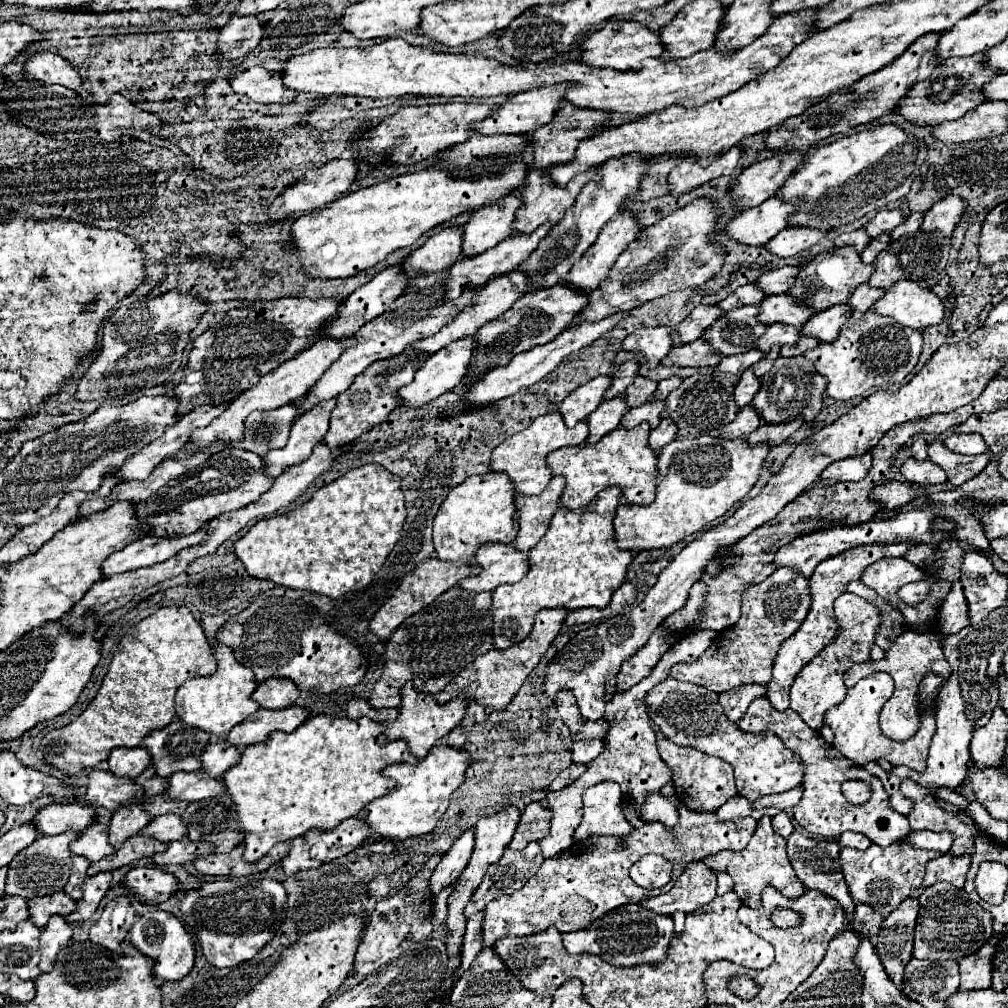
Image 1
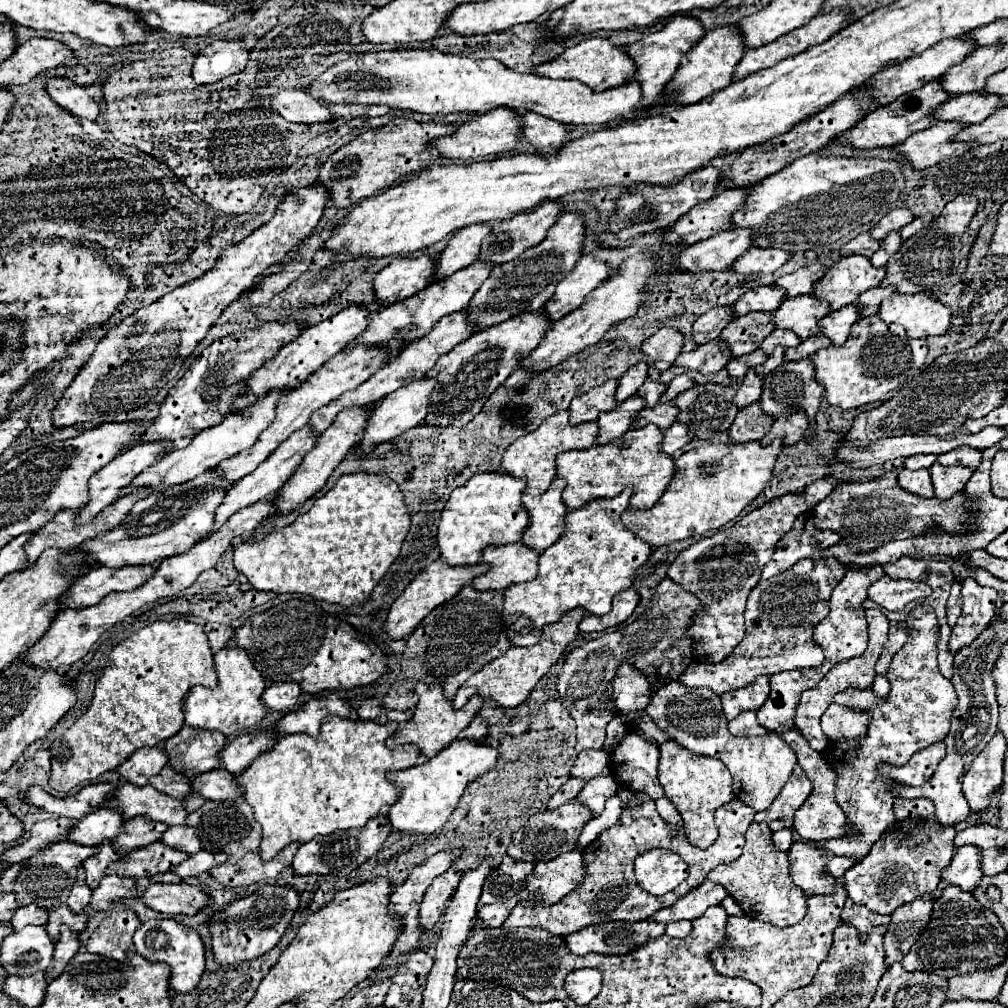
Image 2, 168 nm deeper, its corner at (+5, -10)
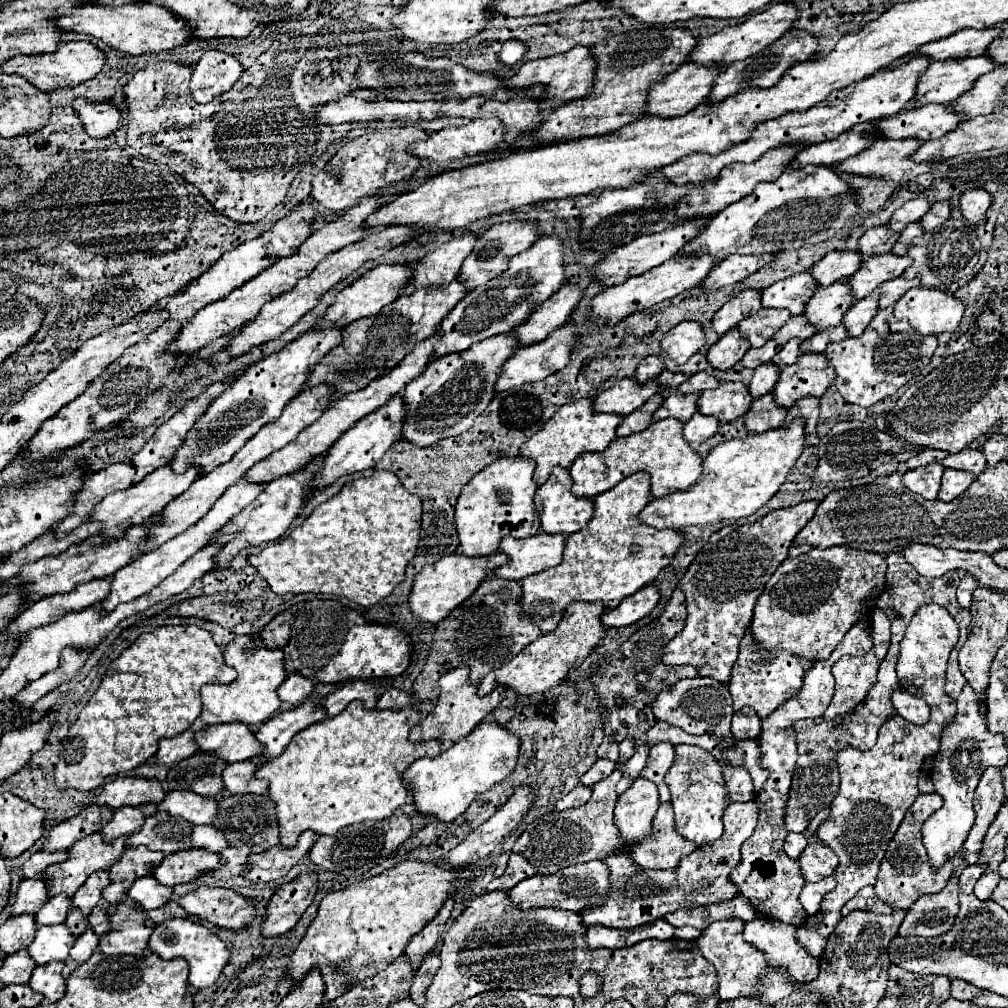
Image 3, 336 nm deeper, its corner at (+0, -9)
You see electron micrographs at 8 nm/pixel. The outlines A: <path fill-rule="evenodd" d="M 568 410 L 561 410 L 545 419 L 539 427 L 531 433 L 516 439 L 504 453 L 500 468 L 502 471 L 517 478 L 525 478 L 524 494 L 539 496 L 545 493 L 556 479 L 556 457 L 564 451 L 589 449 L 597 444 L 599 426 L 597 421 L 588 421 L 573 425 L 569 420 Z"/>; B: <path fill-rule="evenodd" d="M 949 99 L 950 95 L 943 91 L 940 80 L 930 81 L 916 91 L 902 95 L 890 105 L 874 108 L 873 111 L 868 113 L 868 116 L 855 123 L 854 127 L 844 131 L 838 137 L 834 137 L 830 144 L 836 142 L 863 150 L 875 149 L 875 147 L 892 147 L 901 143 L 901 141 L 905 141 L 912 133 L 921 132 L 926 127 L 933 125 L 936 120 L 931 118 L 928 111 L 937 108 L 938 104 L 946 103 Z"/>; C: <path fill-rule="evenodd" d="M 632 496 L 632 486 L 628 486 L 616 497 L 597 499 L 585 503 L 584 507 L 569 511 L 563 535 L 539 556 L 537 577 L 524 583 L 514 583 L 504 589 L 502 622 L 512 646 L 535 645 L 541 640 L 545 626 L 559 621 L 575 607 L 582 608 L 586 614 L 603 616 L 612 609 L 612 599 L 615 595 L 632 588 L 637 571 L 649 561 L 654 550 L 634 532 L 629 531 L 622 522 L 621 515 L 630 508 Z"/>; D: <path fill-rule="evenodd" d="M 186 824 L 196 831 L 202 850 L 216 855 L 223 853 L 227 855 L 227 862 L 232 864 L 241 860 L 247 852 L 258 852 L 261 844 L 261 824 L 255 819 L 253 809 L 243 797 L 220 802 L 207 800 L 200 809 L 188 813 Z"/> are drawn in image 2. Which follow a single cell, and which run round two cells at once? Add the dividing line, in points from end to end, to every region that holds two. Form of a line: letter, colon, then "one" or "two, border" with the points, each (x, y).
A: one
B: one
C: one
D: one

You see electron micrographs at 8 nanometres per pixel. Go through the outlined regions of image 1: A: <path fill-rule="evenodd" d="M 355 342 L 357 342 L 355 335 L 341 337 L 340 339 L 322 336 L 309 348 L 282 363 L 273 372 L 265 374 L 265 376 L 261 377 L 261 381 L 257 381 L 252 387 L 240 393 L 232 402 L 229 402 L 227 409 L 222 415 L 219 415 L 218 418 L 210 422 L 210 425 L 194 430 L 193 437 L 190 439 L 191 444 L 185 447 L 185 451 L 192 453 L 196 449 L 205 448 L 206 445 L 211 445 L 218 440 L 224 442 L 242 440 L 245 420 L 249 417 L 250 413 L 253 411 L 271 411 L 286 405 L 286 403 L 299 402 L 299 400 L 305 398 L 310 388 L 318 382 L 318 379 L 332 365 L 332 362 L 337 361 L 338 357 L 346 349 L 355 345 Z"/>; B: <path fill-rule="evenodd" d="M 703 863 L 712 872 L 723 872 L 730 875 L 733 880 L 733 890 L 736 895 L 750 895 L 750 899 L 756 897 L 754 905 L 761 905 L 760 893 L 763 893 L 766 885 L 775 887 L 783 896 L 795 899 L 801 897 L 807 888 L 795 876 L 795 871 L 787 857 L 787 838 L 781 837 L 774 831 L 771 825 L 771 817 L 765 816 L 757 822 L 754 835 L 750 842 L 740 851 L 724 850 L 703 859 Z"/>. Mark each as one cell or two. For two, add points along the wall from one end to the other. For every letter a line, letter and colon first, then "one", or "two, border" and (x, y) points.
A: one
B: one

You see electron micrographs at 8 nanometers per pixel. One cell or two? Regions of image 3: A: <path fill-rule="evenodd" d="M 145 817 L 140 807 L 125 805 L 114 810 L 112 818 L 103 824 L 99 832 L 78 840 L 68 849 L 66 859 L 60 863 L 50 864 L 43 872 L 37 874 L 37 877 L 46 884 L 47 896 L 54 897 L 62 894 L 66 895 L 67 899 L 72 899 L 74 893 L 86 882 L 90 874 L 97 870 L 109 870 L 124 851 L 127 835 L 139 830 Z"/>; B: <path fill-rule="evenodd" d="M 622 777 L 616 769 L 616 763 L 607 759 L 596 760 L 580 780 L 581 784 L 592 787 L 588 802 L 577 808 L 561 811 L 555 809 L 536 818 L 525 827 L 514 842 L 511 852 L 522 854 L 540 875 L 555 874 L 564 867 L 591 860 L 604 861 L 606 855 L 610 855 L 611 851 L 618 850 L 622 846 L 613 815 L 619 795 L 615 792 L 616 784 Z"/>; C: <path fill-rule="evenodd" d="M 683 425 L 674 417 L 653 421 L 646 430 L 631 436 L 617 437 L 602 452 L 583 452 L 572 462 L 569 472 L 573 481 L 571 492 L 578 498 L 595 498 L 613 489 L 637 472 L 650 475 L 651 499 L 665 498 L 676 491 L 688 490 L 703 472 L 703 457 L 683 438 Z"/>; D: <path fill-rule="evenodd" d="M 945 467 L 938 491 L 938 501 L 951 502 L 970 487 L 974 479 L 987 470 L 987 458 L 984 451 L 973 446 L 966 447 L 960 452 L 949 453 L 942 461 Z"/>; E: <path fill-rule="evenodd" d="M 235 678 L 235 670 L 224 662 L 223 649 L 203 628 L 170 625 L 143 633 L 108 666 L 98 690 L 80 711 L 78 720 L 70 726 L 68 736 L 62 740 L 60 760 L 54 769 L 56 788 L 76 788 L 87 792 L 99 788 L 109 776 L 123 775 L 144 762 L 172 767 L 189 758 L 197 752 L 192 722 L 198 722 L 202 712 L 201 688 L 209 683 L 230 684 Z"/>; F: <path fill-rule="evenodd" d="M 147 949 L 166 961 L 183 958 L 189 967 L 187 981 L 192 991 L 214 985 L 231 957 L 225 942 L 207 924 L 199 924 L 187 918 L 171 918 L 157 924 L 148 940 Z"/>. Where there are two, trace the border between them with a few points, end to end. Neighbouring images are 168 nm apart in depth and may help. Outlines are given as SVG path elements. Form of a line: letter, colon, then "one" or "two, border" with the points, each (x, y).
A: two, border (99, 832), (101, 837), (109, 842), (118, 836), (123, 835), (125, 837)
B: two, border (615, 768), (604, 777), (593, 787)
C: one
D: two, border (945, 468), (962, 469), (976, 476)
E: two, border (193, 728), (191, 727), (173, 736), (164, 737), (157, 744), (157, 749), (150, 760)
F: one

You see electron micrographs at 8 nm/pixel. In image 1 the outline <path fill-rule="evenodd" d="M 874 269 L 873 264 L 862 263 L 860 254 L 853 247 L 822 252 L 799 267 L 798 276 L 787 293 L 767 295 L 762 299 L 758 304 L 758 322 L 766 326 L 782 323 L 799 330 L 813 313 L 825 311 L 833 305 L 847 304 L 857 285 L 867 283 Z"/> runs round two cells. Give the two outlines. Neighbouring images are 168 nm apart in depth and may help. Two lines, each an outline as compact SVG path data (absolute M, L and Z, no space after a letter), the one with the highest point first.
M853 247L834 248L802 264L787 295L794 297L798 304L812 308L814 312L825 311L833 305L847 304L857 285L867 283L874 269L873 264L862 263L860 254Z
M787 293L765 296L758 304L758 310L757 318L760 324L770 326L774 323L782 323L798 330L815 313L807 305L798 304L794 297L790 297Z

